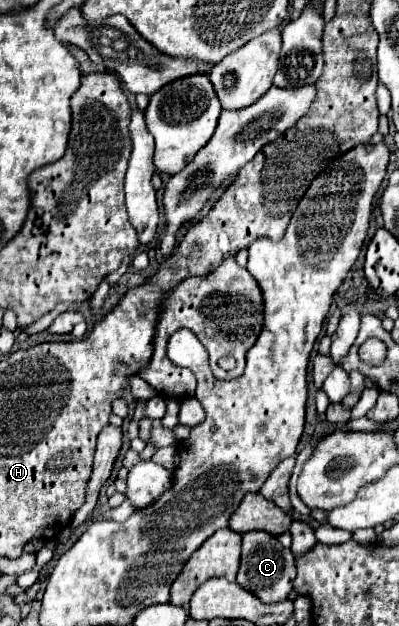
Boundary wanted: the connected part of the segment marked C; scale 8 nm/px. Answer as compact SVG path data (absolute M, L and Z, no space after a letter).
M245 532L243 534L243 552L241 552L241 568L237 574L237 584L245 590L253 592L261 602L275 604L287 600L293 590L295 578L295 558L291 550L283 548L277 536L267 532Z

